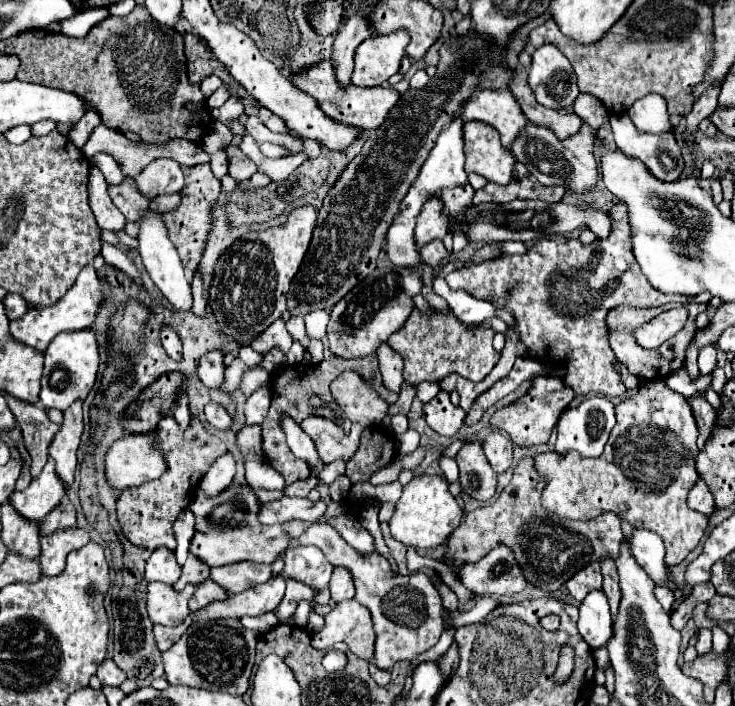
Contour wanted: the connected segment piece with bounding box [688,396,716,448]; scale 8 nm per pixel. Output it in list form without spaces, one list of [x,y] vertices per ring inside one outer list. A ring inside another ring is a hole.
[[[700,396],[688,398],[688,404],[692,408],[698,426],[698,446],[704,448],[704,440],[708,438],[708,432],[712,432],[712,424],[716,422],[716,410],[706,402],[706,398]]]

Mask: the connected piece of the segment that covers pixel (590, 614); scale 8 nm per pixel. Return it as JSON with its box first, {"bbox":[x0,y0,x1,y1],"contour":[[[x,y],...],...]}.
{"bbox":[578,592,612,650],"contour":[[[590,592],[588,598],[584,598],[584,602],[580,604],[578,632],[592,650],[608,644],[612,636],[612,622],[610,606],[604,592]]]}

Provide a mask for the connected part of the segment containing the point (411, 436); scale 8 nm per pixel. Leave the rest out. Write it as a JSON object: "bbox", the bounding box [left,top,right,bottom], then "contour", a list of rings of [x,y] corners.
{"bbox":[397,428,420,455],"contour":[[[409,428],[405,433],[397,436],[397,454],[406,455],[419,447],[420,434]]]}

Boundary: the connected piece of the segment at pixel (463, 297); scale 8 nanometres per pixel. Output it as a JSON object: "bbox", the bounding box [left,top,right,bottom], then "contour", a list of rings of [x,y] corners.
{"bbox":[432,280,516,328],"contour":[[[434,280],[432,290],[438,296],[442,296],[448,302],[448,306],[454,310],[454,314],[466,324],[478,324],[486,318],[500,318],[510,328],[516,326],[516,320],[510,312],[500,310],[500,308],[496,308],[494,304],[490,304],[486,300],[478,300],[478,298],[470,296],[468,292],[464,292],[464,290],[450,290],[446,280]]]}

